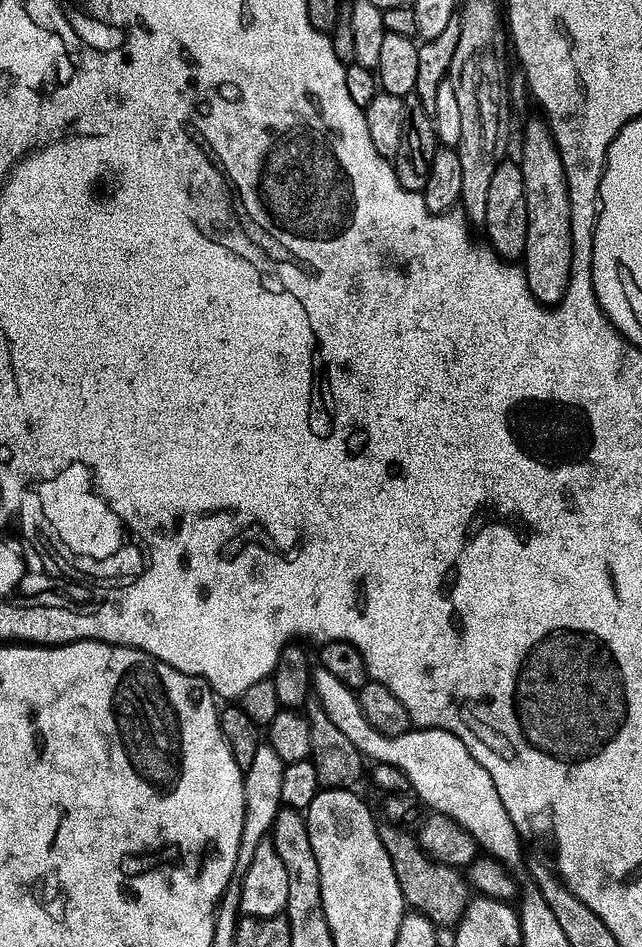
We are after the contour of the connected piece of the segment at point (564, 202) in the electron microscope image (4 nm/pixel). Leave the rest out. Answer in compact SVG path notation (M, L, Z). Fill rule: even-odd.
M536 120L524 132L524 160L519 161L526 182L526 202L530 214L530 230L526 238L526 254L522 261L528 285L534 298L545 306L564 303L572 281L574 238L572 237L571 194L559 147L547 123Z

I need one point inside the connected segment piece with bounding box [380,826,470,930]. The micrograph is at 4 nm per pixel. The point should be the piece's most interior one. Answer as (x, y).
(439, 892)

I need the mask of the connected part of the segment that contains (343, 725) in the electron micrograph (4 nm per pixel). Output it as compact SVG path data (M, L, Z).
M317 667L315 669L314 696L315 699L320 699L317 700L319 707L324 708L331 722L338 726L338 730L342 734L350 738L350 742L358 748L363 757L377 764L398 766L398 770L402 770L402 774L406 774L406 778L410 778L412 792L425 809L432 808L428 810L435 815L445 816L458 822L458 826L462 826L462 830L466 830L475 838L477 844L480 845L481 853L487 854L498 863L512 866L512 864L523 862L524 844L520 841L522 833L510 818L506 806L502 806L502 798L498 798L498 786L494 786L494 778L490 778L490 774L486 770L482 770L482 766L478 766L478 762L470 754L470 750L466 750L466 746L462 746L462 742L458 738L454 738L454 734L439 730L413 730L401 736L387 736L376 732L374 726L370 726L370 722L366 722L366 718L362 714L359 695L342 682L338 682L338 678L334 678L334 674L330 674L330 670L325 668Z

